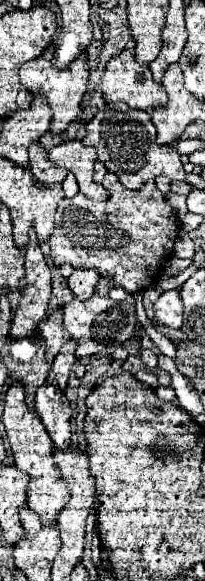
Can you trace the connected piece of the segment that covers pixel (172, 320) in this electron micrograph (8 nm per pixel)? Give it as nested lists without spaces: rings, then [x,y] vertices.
[[[178,290],[162,292],[162,296],[154,304],[154,322],[166,328],[180,328],[182,326],[182,300]]]

